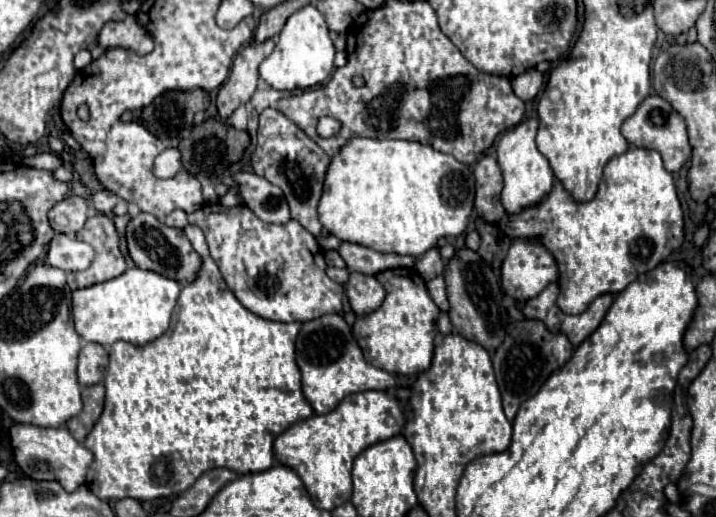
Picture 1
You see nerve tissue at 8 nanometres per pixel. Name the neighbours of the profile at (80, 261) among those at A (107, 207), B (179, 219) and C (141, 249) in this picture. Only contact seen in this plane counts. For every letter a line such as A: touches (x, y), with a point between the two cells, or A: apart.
A: apart
B: apart
C: apart

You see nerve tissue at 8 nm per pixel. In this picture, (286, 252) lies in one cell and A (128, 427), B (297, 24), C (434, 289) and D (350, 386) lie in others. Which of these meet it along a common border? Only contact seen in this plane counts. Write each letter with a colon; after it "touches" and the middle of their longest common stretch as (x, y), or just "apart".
A: touches (228, 286)
B: apart
C: apart
D: touches (321, 315)

